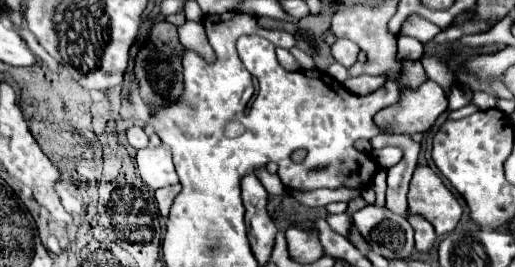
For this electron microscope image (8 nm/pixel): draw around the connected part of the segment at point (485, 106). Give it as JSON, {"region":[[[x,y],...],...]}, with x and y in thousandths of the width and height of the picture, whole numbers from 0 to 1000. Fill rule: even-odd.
{"region":[[[926,341],[918,348],[915,382],[922,390],[930,412],[948,412],[963,401],[967,367],[944,345]]]}

